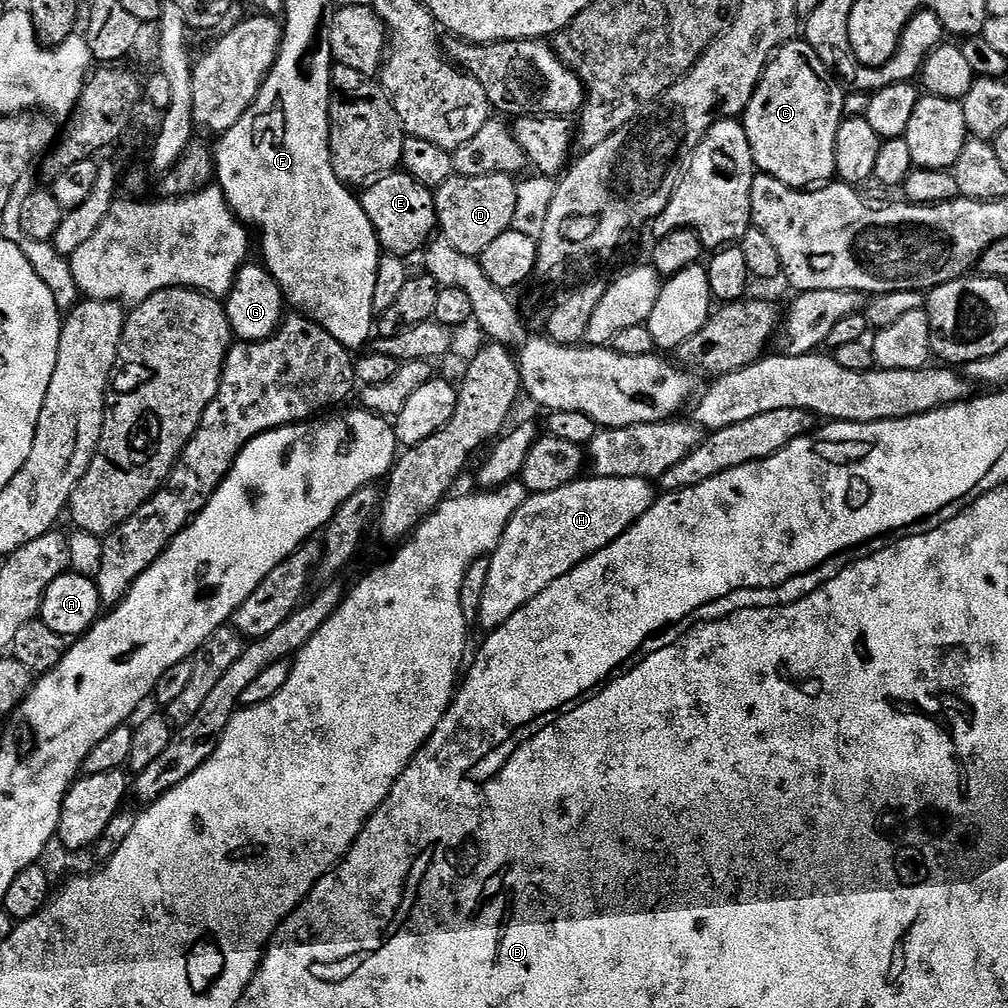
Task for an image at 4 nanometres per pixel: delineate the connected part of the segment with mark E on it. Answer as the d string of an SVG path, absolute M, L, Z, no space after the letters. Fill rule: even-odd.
M403 170L388 172L372 181L359 193L358 199L364 208L366 218L376 231L381 249L385 253L411 257L411 252L419 253L433 239L438 228L436 218L436 198L433 189L418 182Z

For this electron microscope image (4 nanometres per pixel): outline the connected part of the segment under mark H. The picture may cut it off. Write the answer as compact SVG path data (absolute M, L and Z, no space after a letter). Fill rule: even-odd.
M595 474L589 477L589 480L581 478L558 490L529 495L514 518L510 518L490 557L490 578L486 594L482 594L479 627L491 630L503 626L520 608L542 594L550 582L570 574L570 570L577 568L586 558L610 546L610 542L618 539L627 528L634 526L634 522L638 522L638 518L642 518L642 514L646 514L646 510L650 510L654 499L653 481L642 478L606 478Z

